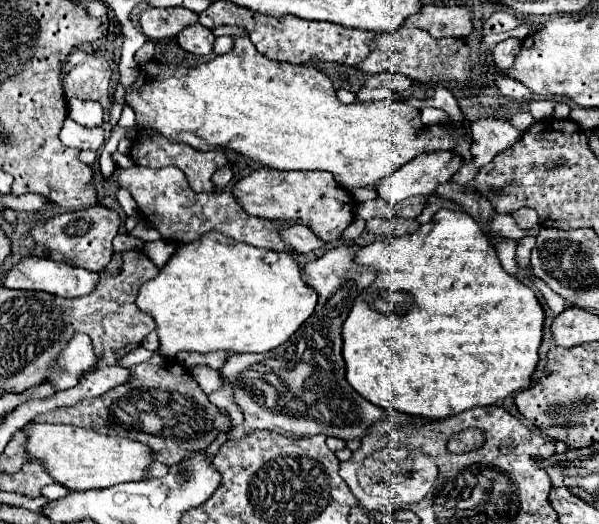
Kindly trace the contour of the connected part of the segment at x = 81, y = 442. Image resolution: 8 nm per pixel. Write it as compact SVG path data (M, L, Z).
M28 425L28 445L26 451L32 459L38 459L46 465L48 473L68 489L88 491L88 489L104 489L118 483L144 481L148 477L148 467L154 461L154 453L150 447L124 439L92 433L90 429L80 429L72 425Z

